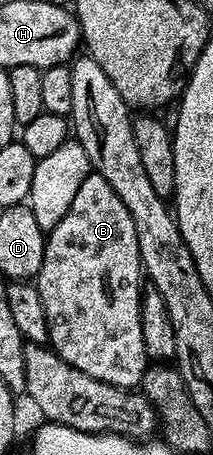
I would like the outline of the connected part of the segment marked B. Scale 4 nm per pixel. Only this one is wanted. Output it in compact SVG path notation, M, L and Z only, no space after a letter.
M91 172L80 184L80 192L76 192L76 200L72 200L72 208L68 208L68 216L56 224L54 230L49 231L46 239L46 251L44 252L44 264L40 268L36 285L40 292L40 300L44 300L44 316L48 316L48 332L50 333L49 345L72 368L80 368L80 372L88 372L96 380L104 380L104 384L122 386L126 390L132 390L142 385L142 377L148 365L148 359L144 352L144 328L142 327L142 292L144 289L144 271L142 257L136 240L136 224L132 224L132 216L128 208L124 208L124 200L112 192L112 184L104 180L104 176Z

